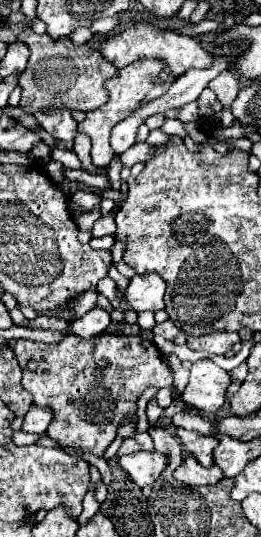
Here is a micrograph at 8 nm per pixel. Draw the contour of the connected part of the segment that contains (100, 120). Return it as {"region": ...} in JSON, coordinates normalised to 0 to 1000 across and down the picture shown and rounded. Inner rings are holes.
{"region":[[[521,112],[498,123],[452,130],[444,145],[406,149],[406,168],[414,168],[414,190],[352,209],[330,212],[330,223],[299,231],[299,242],[322,246],[330,253],[345,253],[352,261],[352,279],[345,279],[345,294],[360,309],[414,309],[437,294],[429,272],[421,272],[421,242],[475,220],[490,220],[529,197],[552,197],[567,186],[613,182],[636,164],[667,153],[651,149],[644,156],[613,156],[613,130],[628,127],[628,119],[613,119],[613,112]]]}

